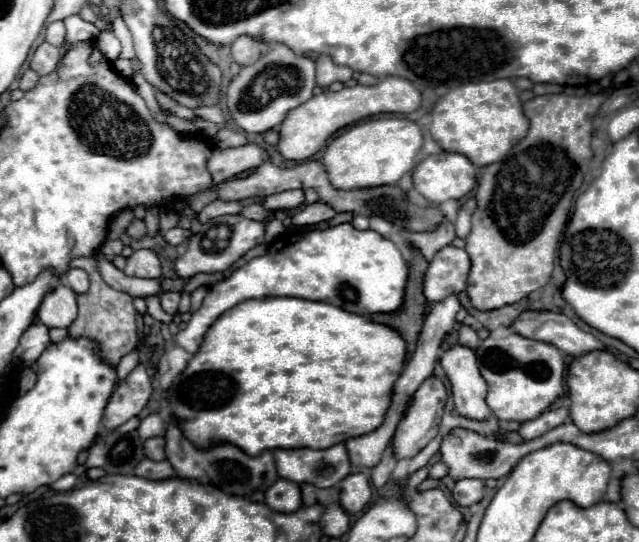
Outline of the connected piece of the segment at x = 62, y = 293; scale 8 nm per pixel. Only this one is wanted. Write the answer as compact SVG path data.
M58 286L44 298L38 308L38 318L48 328L68 328L78 316L76 292L68 286Z

